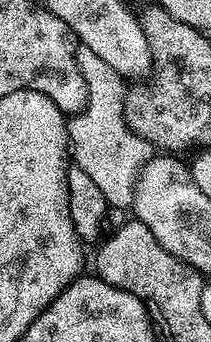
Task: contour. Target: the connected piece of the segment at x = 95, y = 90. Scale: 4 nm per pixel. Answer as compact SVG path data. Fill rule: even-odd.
M79 43L77 49L77 65L89 89L89 101L82 113L72 116L68 122L68 140L74 164L84 169L96 182L97 189L104 194L110 208L130 208L135 195L136 177L140 168L154 158L155 148L129 130L124 121L127 88L124 77L84 43Z

